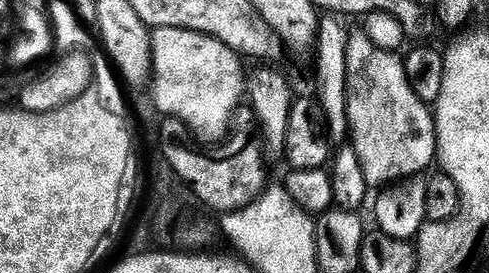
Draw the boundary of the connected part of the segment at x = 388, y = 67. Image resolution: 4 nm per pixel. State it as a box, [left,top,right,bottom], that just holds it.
[347,31,437,187]

